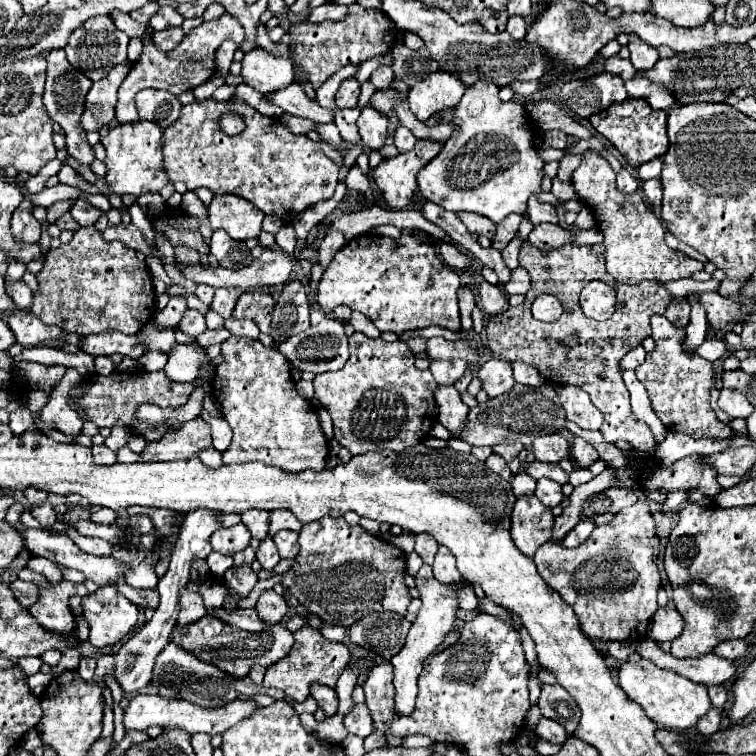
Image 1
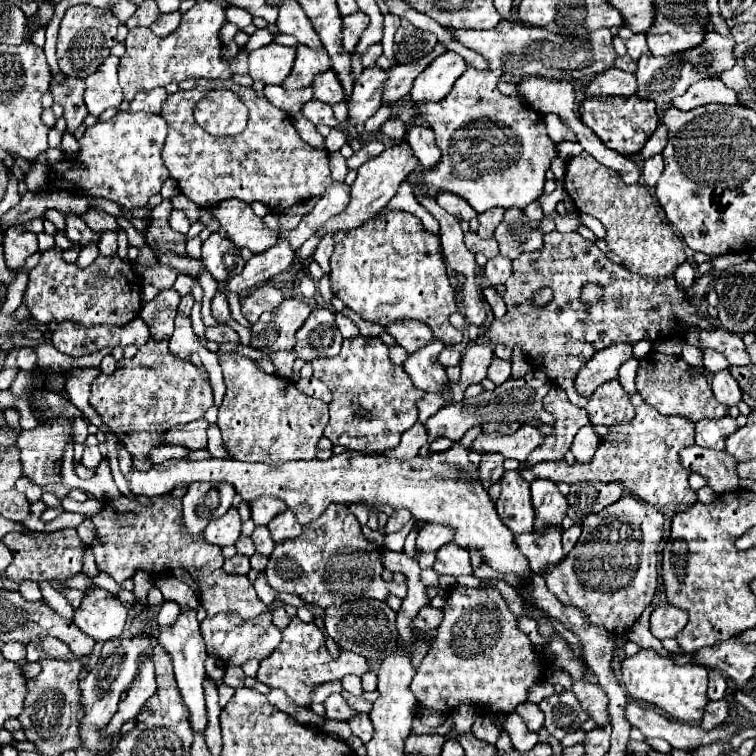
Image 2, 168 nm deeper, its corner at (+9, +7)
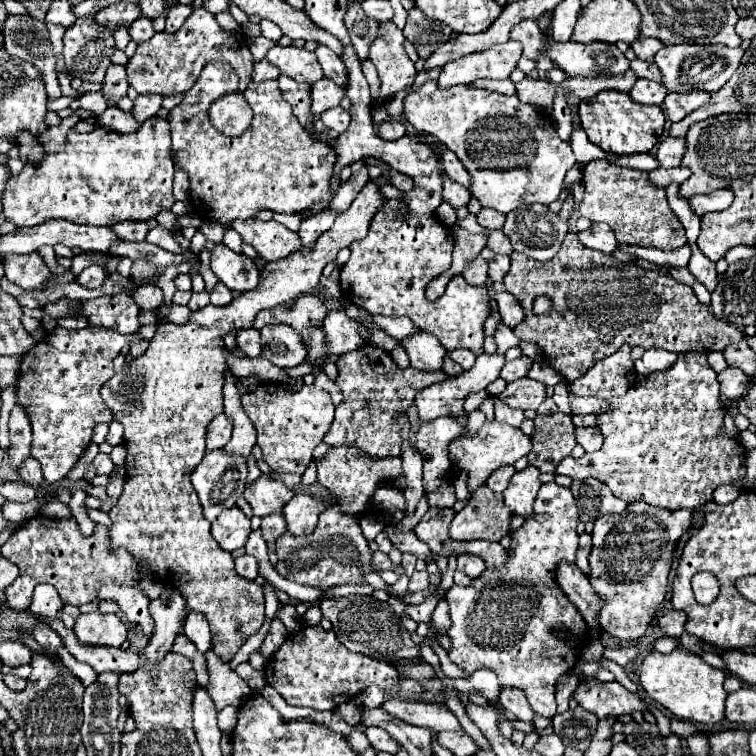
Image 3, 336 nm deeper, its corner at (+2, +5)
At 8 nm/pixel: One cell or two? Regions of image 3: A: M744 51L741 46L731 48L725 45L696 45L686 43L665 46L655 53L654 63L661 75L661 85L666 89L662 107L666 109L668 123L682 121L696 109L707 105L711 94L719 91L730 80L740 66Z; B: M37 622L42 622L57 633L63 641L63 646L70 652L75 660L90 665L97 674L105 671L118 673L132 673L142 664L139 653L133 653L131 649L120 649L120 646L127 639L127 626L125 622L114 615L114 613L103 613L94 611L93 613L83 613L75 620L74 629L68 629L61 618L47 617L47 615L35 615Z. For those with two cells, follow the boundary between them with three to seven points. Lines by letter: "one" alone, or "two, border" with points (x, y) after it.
A: two, border (711, 93), (702, 88), (694, 88), (684, 93), (670, 92), (667, 94)
B: two, border (74, 629), (73, 632), (80, 642), (103, 644), (119, 648)

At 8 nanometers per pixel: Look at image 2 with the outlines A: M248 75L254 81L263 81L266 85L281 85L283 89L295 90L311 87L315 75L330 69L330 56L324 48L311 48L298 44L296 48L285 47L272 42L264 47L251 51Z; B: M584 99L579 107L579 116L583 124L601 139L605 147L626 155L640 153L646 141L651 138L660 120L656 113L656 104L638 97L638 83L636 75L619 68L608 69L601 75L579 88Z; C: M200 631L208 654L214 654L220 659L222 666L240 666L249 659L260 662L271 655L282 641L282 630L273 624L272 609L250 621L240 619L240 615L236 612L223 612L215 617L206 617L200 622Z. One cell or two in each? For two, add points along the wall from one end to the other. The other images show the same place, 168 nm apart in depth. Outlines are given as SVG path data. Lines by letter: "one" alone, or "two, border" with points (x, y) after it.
A: two, border (296, 48), (294, 63), (291, 70), (281, 81), (281, 84)
B: two, border (636, 94), (629, 96), (601, 94), (585, 97)
C: one

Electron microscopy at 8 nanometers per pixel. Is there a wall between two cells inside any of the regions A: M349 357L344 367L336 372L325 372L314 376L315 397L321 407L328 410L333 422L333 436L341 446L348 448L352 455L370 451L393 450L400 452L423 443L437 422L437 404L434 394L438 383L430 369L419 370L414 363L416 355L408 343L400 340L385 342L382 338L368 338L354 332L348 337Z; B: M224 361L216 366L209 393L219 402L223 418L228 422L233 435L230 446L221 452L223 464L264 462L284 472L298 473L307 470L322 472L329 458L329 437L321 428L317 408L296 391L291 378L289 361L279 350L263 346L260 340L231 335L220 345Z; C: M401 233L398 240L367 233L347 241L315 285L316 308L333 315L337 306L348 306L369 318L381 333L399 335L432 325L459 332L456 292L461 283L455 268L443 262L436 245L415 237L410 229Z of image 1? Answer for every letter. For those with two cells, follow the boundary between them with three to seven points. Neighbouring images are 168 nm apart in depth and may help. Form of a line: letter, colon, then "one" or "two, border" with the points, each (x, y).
A: one
B: one
C: one

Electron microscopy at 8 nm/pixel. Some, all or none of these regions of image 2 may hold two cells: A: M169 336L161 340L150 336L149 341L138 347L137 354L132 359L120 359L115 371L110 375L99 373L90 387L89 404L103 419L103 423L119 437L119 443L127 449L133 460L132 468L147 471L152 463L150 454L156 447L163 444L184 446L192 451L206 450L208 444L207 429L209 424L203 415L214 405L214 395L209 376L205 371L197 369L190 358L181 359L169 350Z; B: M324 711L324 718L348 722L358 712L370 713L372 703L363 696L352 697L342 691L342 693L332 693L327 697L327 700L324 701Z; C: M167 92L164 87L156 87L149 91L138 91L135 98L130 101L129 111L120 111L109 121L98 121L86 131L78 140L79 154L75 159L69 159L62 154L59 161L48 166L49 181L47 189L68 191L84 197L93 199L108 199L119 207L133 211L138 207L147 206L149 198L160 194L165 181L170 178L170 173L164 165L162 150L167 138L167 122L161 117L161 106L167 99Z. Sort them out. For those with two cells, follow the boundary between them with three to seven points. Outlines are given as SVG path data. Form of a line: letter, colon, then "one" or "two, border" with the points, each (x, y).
A: two, border (202, 417), (169, 429), (162, 436), (164, 443)
B: two, border (341, 694), (346, 702), (358, 711)
C: two, border (129, 111), (144, 112), (159, 114)

